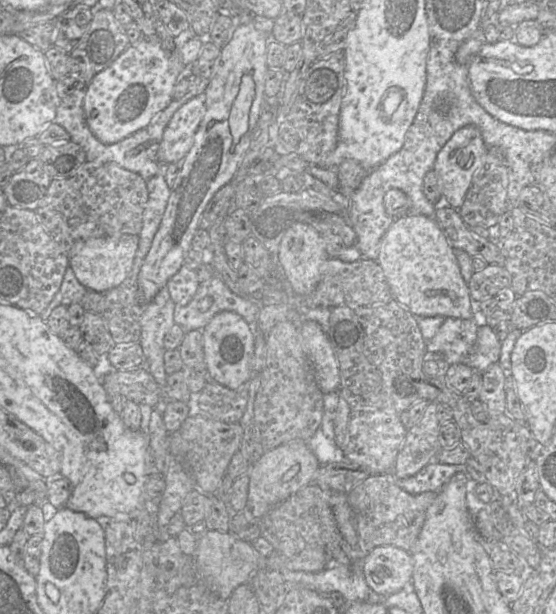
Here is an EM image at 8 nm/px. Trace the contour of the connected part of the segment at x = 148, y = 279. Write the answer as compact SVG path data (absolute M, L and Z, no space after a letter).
M251 21L236 28L230 41L221 48L205 91L205 115L195 134L192 148L181 161L179 184L171 191L160 226L138 274L139 297L145 302L151 301L166 287L168 280L182 267L185 255L192 248L193 237L200 228L200 218L207 204L221 187L232 180L249 149L262 105L267 98L265 76L269 67L266 53L270 40L270 35L256 28Z

